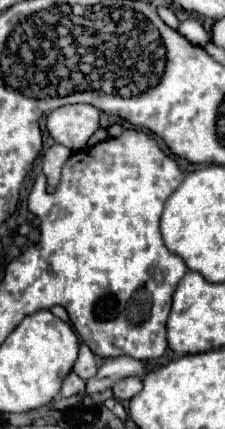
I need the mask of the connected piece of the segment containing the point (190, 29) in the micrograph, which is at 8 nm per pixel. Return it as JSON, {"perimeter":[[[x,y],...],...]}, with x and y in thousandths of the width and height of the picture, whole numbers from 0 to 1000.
{"perimeter":[[[822,47],[822,51],[804,51],[804,61],[796,61],[796,70],[787,70],[804,84],[822,84],[849,103],[867,103],[867,107],[911,107],[920,98],[929,98],[929,79],[911,75],[911,65],[884,56],[884,51],[867,51],[867,47]]]}

